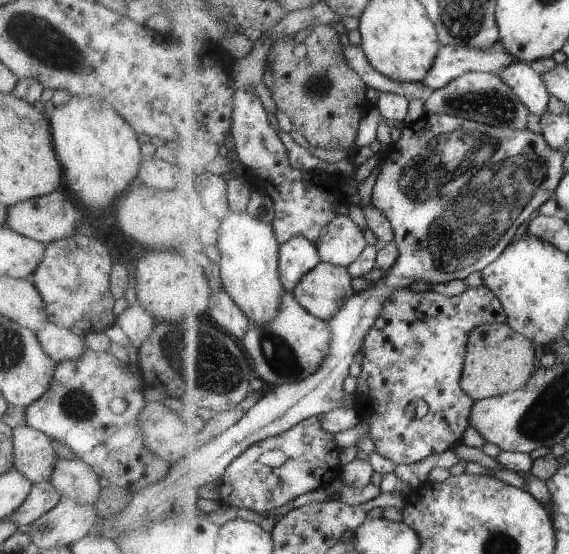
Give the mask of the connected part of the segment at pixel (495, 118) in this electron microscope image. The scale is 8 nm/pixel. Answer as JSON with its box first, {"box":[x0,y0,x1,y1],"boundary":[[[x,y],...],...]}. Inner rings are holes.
{"box":[423,72,531,129],"boundary":[[[489,72],[464,73],[461,77],[450,81],[449,85],[433,90],[430,97],[423,101],[423,105],[423,113],[426,116],[450,115],[511,129],[527,129],[531,113],[518,99],[518,95],[510,89],[510,85],[502,81],[502,77]]]}

